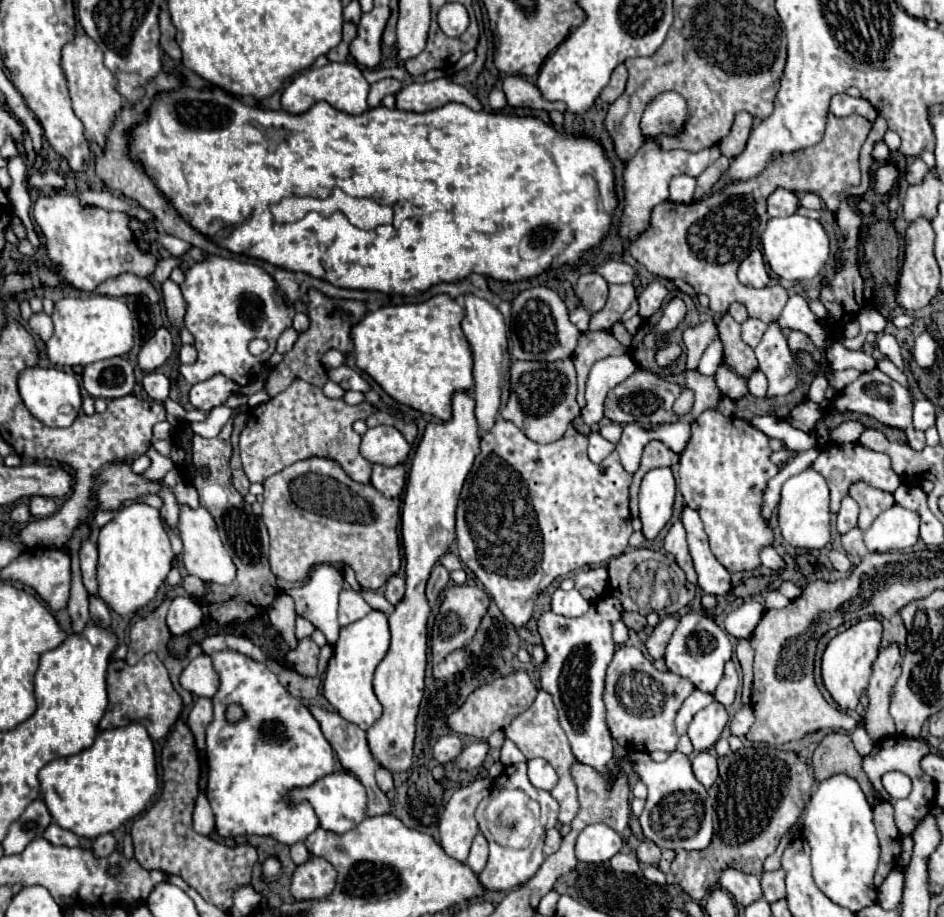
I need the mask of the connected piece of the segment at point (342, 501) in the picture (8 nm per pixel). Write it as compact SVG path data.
M310 457L304 461L296 461L294 465L268 477L264 481L262 507L262 521L266 523L270 533L270 567L276 577L282 577L286 581L302 581L318 563L346 563L356 571L360 587L368 591L378 591L388 581L388 577L400 571L400 499L386 499L370 483L362 485L352 481L332 459Z

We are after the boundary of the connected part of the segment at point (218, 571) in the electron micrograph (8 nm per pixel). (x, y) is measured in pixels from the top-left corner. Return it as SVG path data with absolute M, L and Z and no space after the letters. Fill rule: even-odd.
M180 505L178 531L180 531L180 539L184 543L182 563L190 575L196 575L202 581L214 581L214 583L230 583L234 579L234 563L220 541L212 515L204 507L192 509L188 505Z

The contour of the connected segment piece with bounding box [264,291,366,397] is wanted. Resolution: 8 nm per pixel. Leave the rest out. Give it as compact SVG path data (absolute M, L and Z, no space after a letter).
M308 291L308 305L310 305L310 329L304 331L298 341L294 343L292 351L284 355L284 361L272 369L272 373L266 379L266 393L270 397L282 393L294 379L302 379L308 381L316 387L322 387L328 381L328 375L320 363L322 355L332 349L332 347L352 347L350 341L350 329L354 327L354 323L358 323L358 319L362 319L362 315L366 313L366 305L360 301L348 301L348 299L330 299L318 291Z

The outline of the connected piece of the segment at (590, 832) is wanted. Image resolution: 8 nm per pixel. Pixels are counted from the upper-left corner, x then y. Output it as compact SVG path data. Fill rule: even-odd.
M604 823L582 829L576 841L576 857L584 863L604 863L622 849L622 837Z

